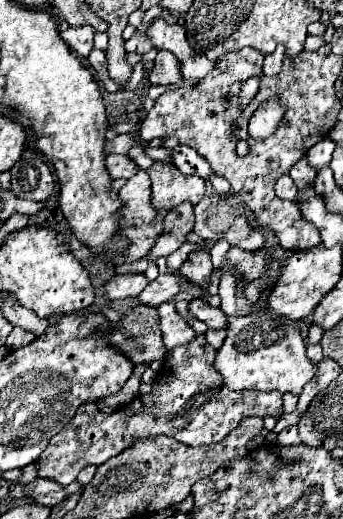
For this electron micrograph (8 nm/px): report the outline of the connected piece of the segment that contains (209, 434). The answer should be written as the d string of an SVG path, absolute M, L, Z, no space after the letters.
M197 334L193 344L185 344L167 354L149 394L135 396L113 414L97 410L95 402L83 404L75 418L65 424L57 436L53 436L49 446L37 458L37 476L67 486L85 466L105 464L105 460L117 456L139 438L165 434L189 446L205 446L221 442L217 436L227 436L243 416L281 416L283 394L277 390L235 392L223 386L217 392L217 370L213 368L215 356L217 350L209 348L205 334Z

